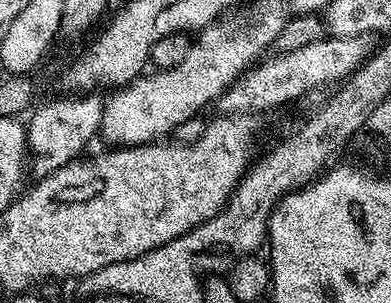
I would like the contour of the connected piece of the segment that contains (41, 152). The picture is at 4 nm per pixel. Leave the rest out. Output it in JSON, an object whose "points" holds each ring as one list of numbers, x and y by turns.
{"points":[[89,92,79,96,64,96,68,98,56,98,45,106,37,105,31,111,27,119,26,129,28,132,28,153,30,155,31,169,37,170,37,175,53,174,58,168,62,168,68,162,77,161,85,153,84,145,93,137,99,135,102,116,104,115,105,99,99,93]]}

